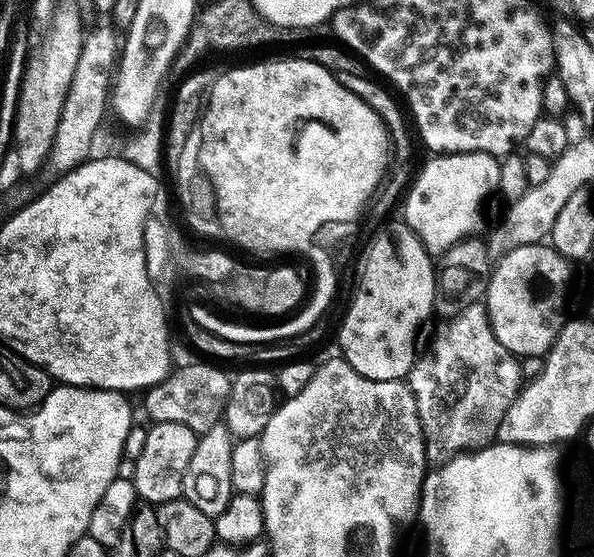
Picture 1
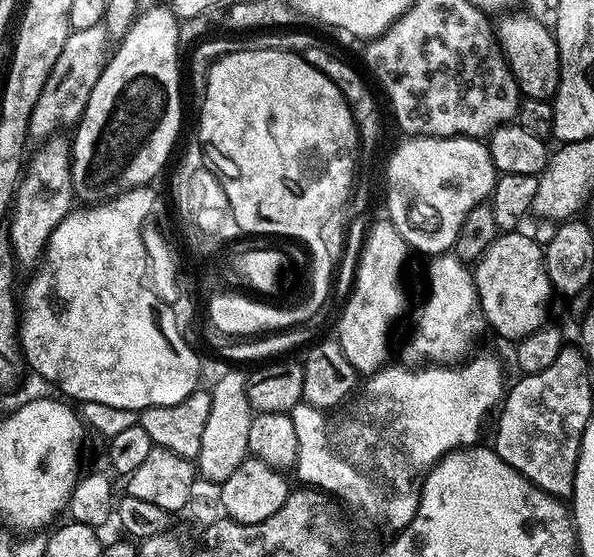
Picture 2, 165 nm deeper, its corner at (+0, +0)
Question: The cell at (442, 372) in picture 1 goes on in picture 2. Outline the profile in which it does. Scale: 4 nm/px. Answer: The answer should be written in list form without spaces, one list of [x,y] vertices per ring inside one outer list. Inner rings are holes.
[[[441,254],[439,256],[431,257],[427,261],[428,264],[428,301],[425,302],[424,305],[420,308],[420,317],[416,320],[416,329],[412,332],[412,341],[409,342],[408,345],[404,348],[404,360],[403,363],[408,366],[412,366],[415,360],[428,360],[424,362],[431,362],[436,366],[452,366],[455,360],[463,361],[465,357],[469,355],[468,351],[472,348],[472,343],[476,340],[476,335],[479,334],[480,331],[485,331],[486,321],[484,319],[484,311],[482,310],[482,306],[480,305],[480,299],[478,298],[478,290],[476,289],[476,277],[474,275],[473,269],[469,267],[467,263],[463,260],[459,260],[455,254]]]

